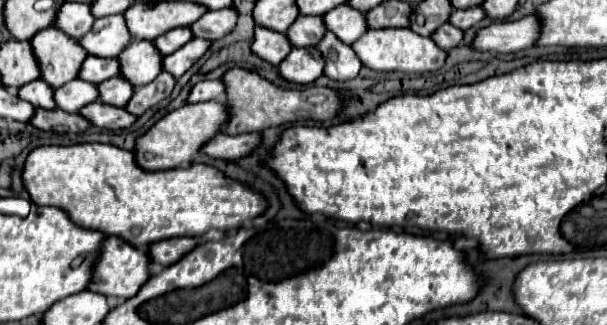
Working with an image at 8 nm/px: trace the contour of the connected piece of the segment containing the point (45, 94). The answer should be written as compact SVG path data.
M33 80L19 88L19 98L31 102L35 108L53 108L55 98L53 98L53 88L47 86L43 80Z

